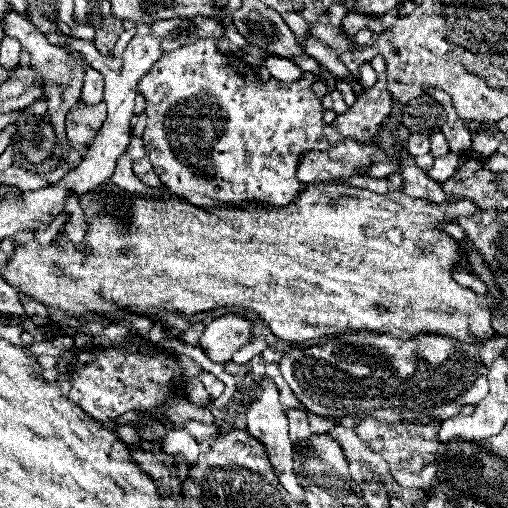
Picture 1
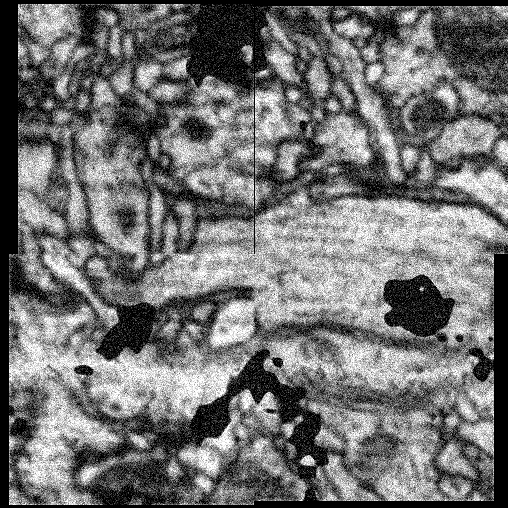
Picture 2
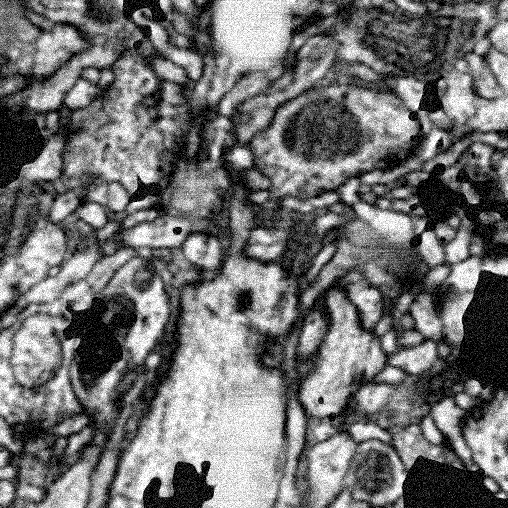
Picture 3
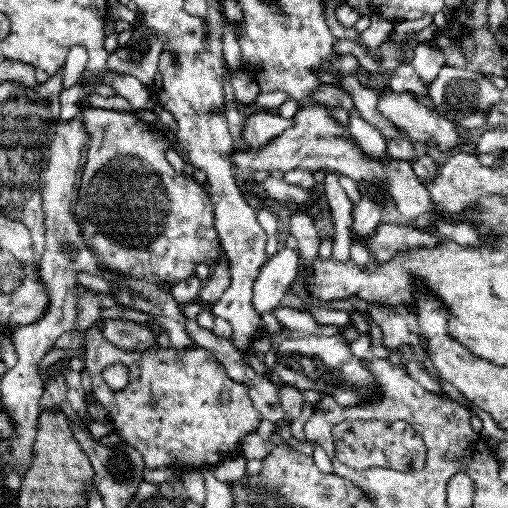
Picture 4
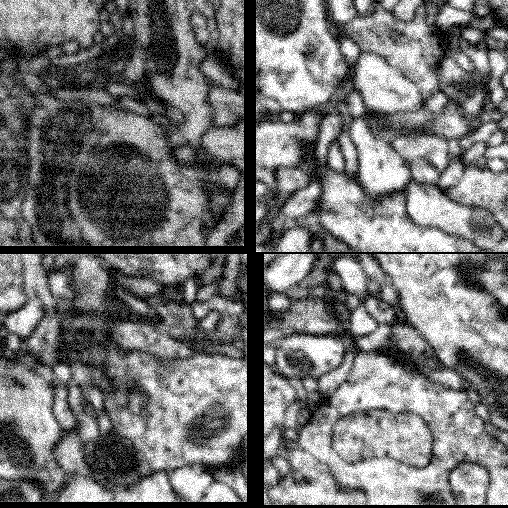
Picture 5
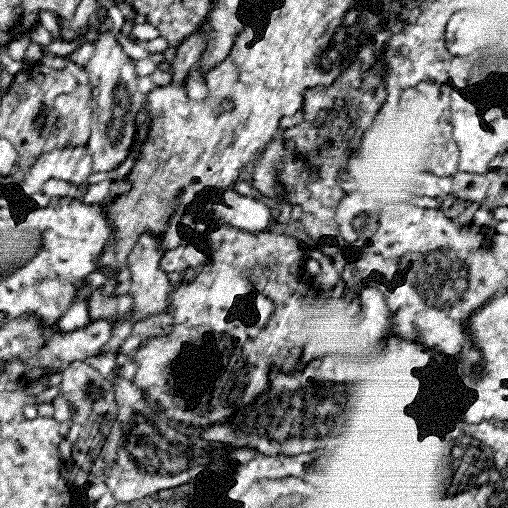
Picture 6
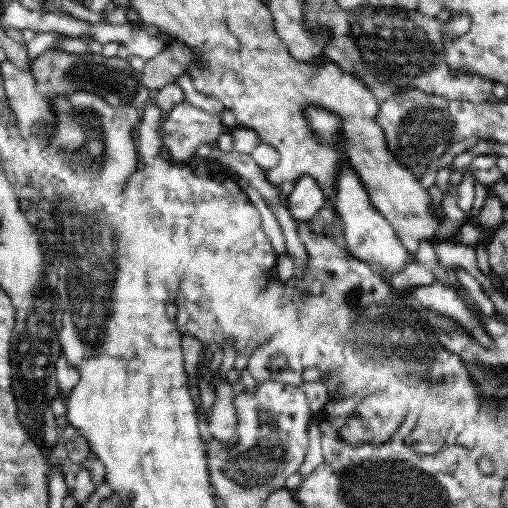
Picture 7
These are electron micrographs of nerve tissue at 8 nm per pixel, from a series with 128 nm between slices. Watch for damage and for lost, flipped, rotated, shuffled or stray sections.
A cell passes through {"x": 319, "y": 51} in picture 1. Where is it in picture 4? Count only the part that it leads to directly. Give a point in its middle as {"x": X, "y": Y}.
{"x": 403, "y": 150}

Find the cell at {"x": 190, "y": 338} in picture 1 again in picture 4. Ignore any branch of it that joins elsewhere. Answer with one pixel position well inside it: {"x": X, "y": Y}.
{"x": 219, "y": 282}

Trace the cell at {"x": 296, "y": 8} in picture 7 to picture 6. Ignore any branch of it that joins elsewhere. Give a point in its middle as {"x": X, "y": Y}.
{"x": 74, "y": 164}

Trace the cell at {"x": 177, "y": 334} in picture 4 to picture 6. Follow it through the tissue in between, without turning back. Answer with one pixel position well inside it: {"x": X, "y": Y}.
{"x": 276, "y": 467}

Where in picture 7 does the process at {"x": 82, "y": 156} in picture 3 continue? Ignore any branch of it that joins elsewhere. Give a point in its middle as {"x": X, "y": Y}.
{"x": 274, "y": 421}

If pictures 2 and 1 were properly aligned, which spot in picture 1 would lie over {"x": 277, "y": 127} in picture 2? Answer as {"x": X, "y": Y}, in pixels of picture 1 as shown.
{"x": 288, "y": 121}

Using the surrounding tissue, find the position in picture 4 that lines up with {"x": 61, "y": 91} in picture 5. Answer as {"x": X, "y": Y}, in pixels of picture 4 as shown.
{"x": 71, "y": 99}

